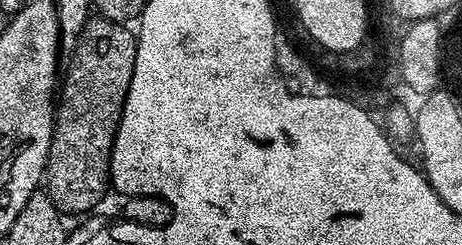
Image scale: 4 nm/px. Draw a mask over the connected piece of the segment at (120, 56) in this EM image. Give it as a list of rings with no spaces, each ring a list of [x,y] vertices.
[[[89,18],[86,26],[80,32],[80,37],[76,39],[74,50],[67,57],[68,69],[63,69],[62,72],[62,87],[58,92],[58,107],[54,112],[54,123],[52,126],[52,145],[48,151],[48,166],[46,169],[46,193],[49,199],[52,200],[54,206],[61,214],[68,214],[68,212],[88,212],[100,199],[104,196],[104,191],[109,191],[110,177],[108,174],[108,163],[110,162],[110,154],[112,153],[112,143],[116,137],[116,131],[120,125],[120,115],[124,109],[124,99],[130,90],[130,78],[134,74],[134,62],[136,61],[136,41],[138,39],[137,33],[132,32],[127,23],[119,20],[106,20],[103,18]]]

